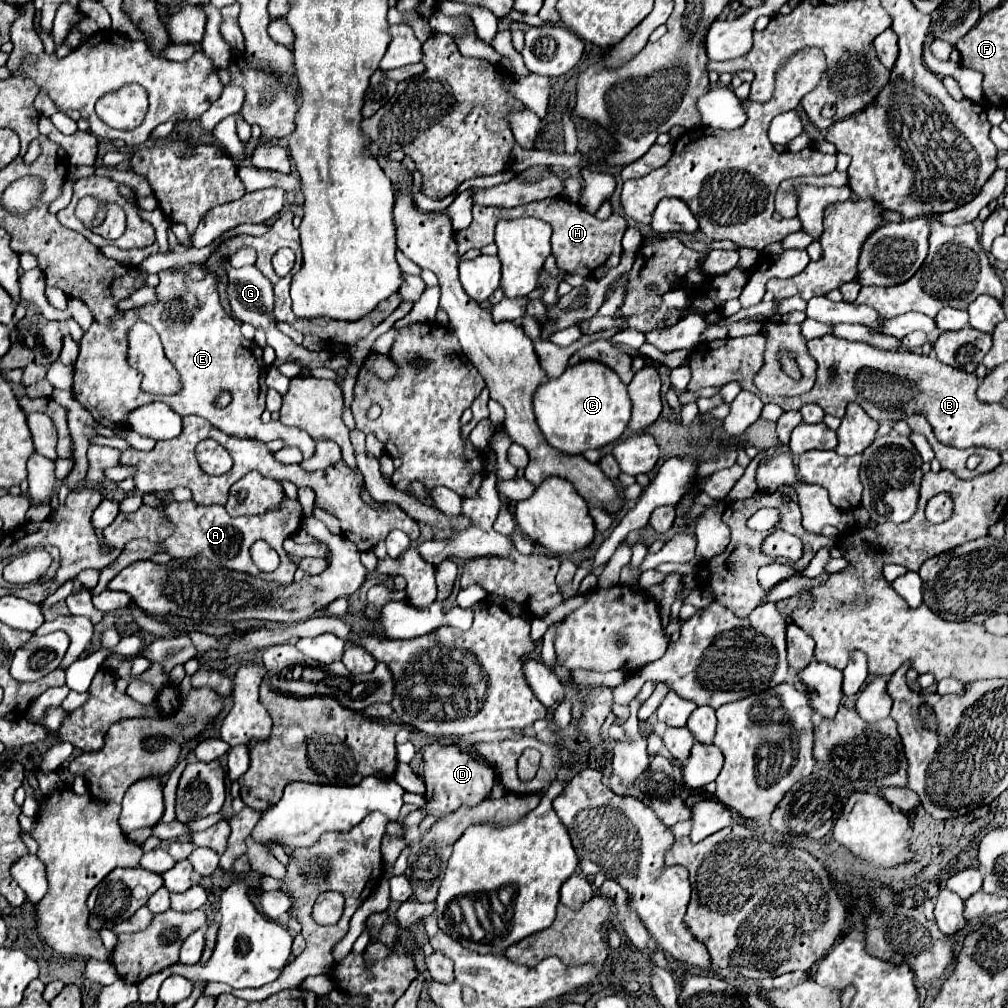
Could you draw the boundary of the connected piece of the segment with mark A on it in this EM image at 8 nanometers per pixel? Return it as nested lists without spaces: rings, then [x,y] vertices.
[[[285,499],[281,509],[265,513],[265,515],[253,515],[253,517],[231,517],[223,505],[195,505],[193,501],[169,501],[165,505],[165,515],[169,519],[169,523],[175,525],[175,533],[171,537],[167,537],[161,543],[149,543],[147,539],[133,539],[125,545],[123,553],[113,561],[111,567],[105,567],[101,571],[101,579],[99,585],[91,591],[91,593],[101,593],[107,589],[107,583],[127,565],[141,561],[141,559],[149,559],[153,553],[169,553],[171,557],[195,557],[195,555],[203,555],[211,561],[215,561],[215,565],[223,565],[227,569],[235,569],[235,571],[243,571],[249,575],[261,575],[260,570],[256,567],[249,555],[249,547],[257,541],[263,539],[267,541],[281,557],[279,567],[273,572],[273,580],[279,583],[291,583],[293,581],[293,573],[297,569],[297,565],[291,561],[291,557],[285,553],[285,549],[281,547],[283,541],[287,537],[291,537],[303,521],[303,511],[299,501],[291,501]]]

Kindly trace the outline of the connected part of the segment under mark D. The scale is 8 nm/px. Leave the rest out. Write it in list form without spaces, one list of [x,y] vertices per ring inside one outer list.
[[[441,741],[429,743],[423,749],[423,781],[425,781],[425,813],[433,817],[443,817],[455,811],[459,805],[477,805],[487,799],[495,781],[493,767],[477,757],[461,749],[459,745],[445,745]]]

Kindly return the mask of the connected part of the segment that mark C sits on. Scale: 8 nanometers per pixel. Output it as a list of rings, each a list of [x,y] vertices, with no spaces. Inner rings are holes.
[[[579,361],[577,365],[569,365],[561,377],[545,379],[533,395],[533,409],[537,425],[543,431],[547,443],[559,449],[561,453],[575,453],[575,455],[587,449],[601,449],[617,441],[631,419],[631,401],[627,395],[627,385],[621,383],[619,375],[613,369],[609,369],[599,361]]]

